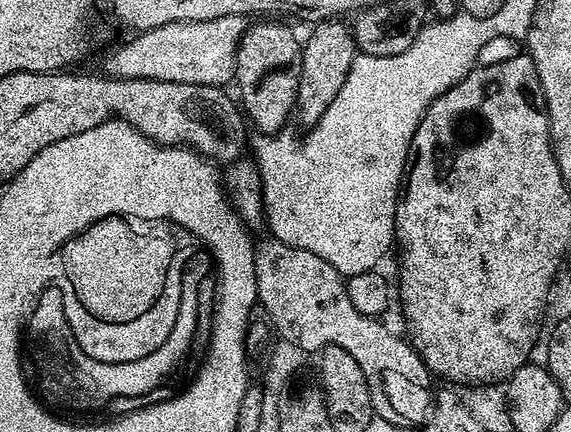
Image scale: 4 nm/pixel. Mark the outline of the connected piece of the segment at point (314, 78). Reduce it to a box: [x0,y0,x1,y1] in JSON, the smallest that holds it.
[297,19,356,126]

